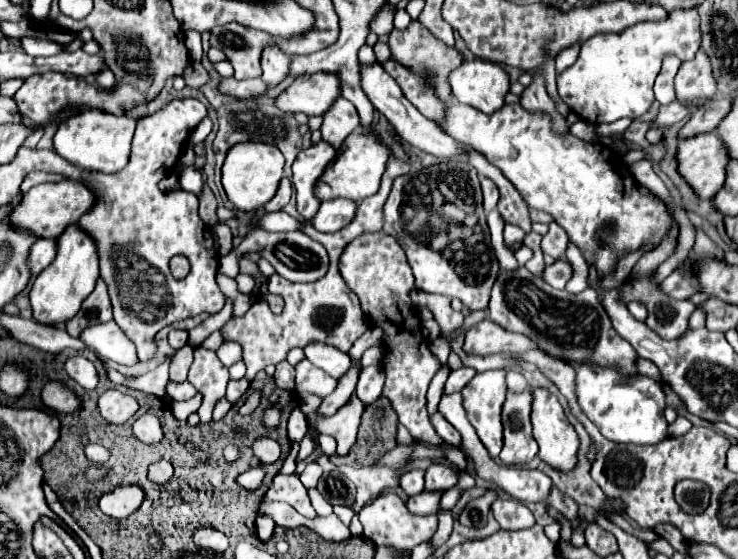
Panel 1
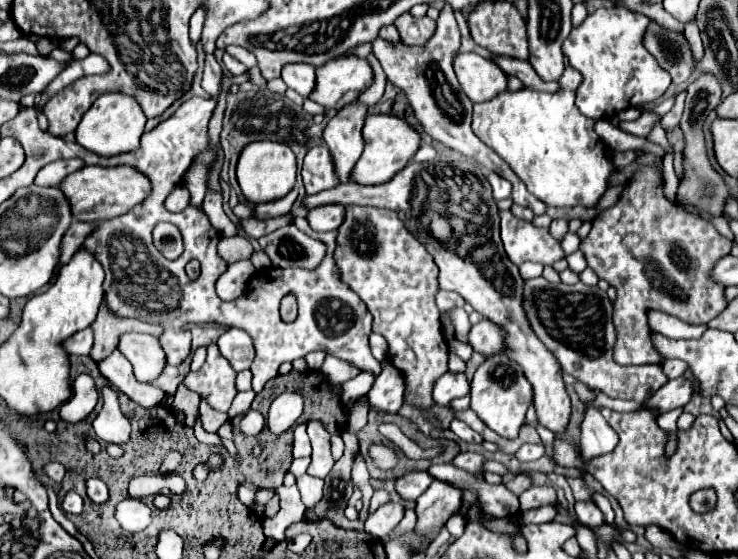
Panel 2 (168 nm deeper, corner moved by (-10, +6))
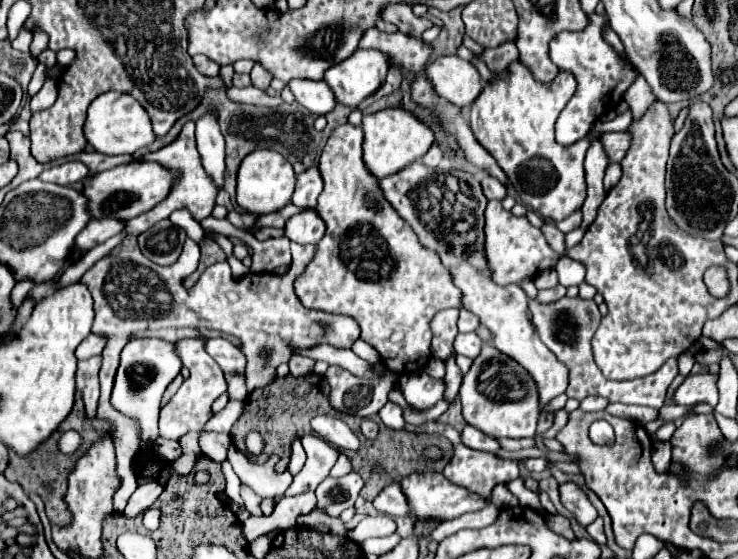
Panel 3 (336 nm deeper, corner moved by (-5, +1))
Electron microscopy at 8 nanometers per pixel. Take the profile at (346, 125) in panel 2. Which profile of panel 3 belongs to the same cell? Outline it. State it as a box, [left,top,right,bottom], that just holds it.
[294,123,462,373]

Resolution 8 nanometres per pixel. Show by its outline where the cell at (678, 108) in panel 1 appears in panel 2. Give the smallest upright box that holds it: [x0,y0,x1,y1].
[619,112,659,138]

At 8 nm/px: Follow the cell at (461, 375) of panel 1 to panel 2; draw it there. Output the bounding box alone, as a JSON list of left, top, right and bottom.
[433,372,469,404]

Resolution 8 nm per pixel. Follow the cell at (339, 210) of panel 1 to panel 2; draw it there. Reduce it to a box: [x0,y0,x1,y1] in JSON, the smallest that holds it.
[307,204,343,232]

